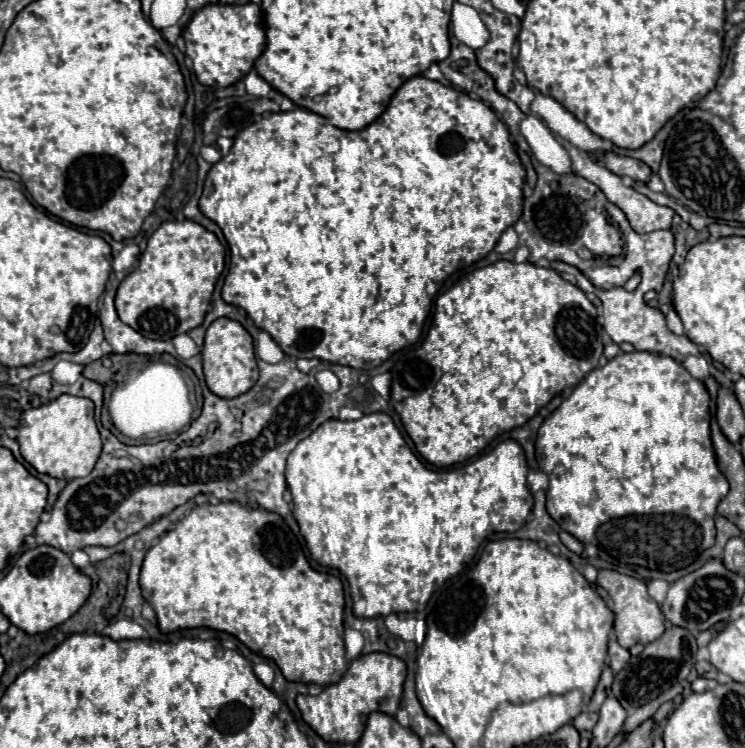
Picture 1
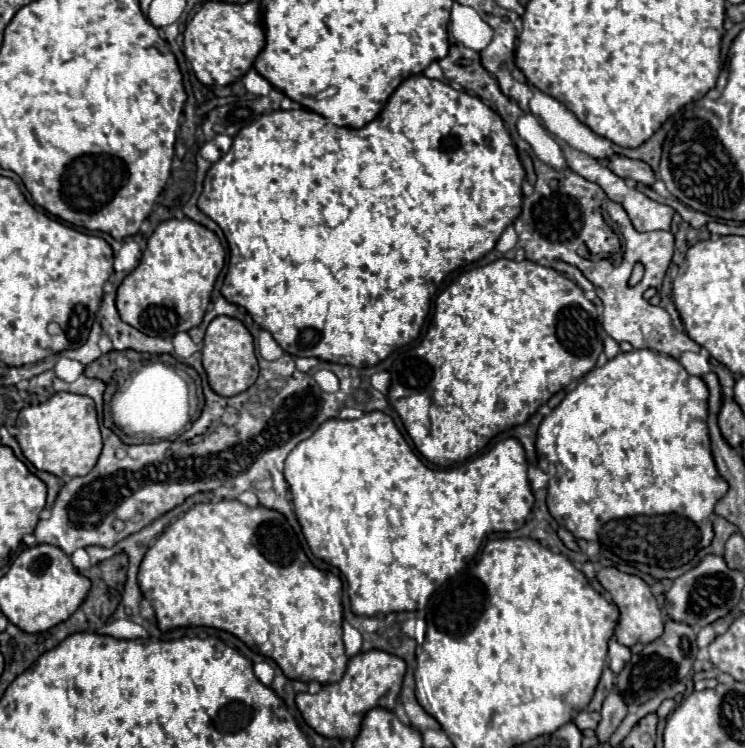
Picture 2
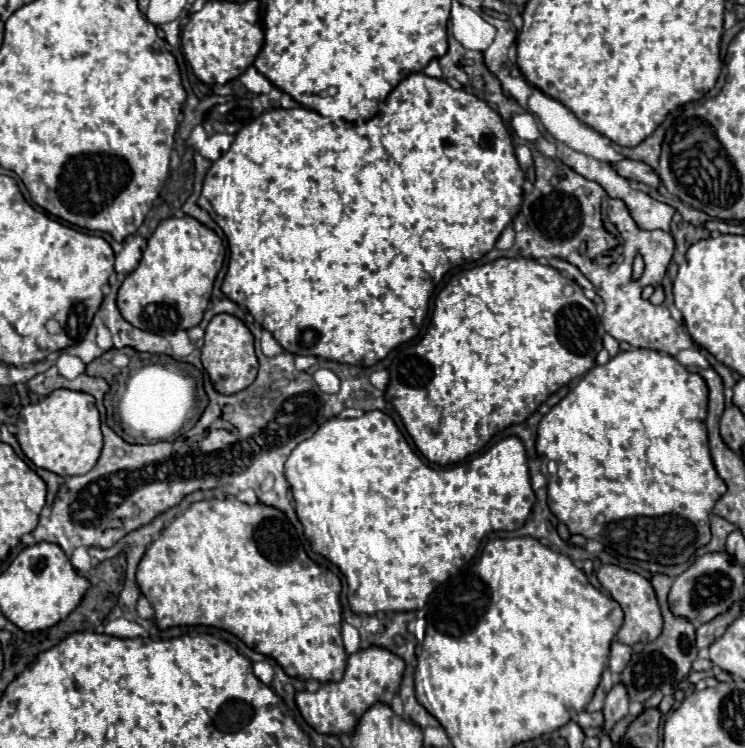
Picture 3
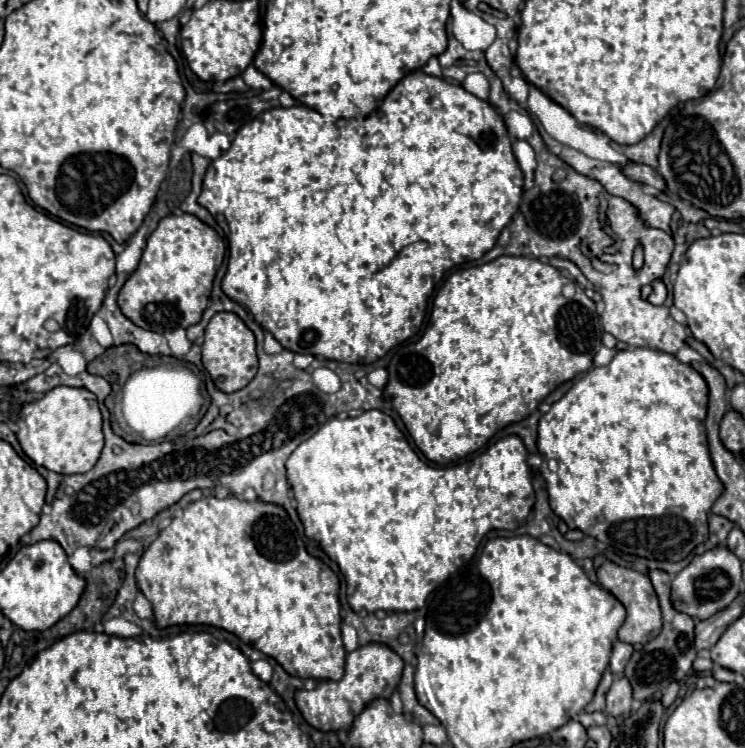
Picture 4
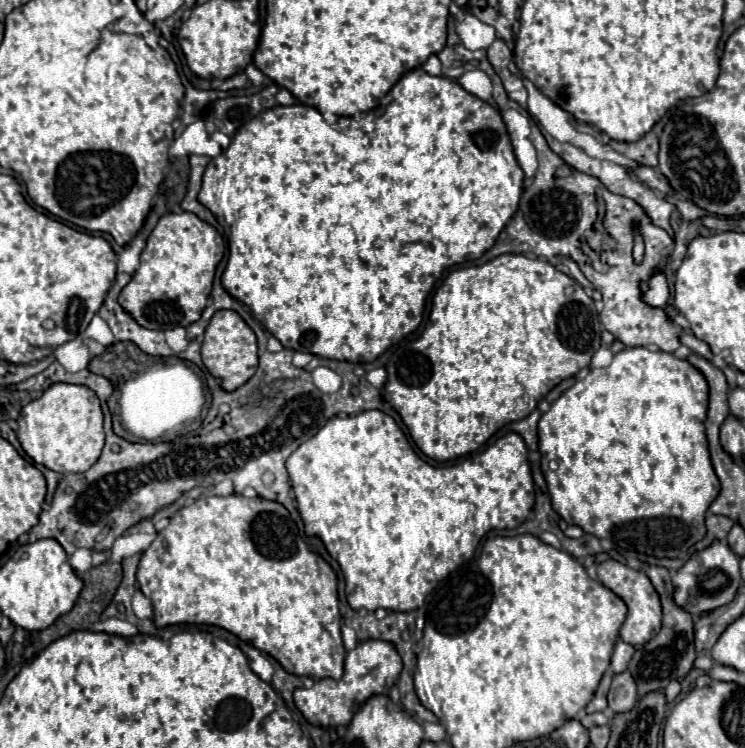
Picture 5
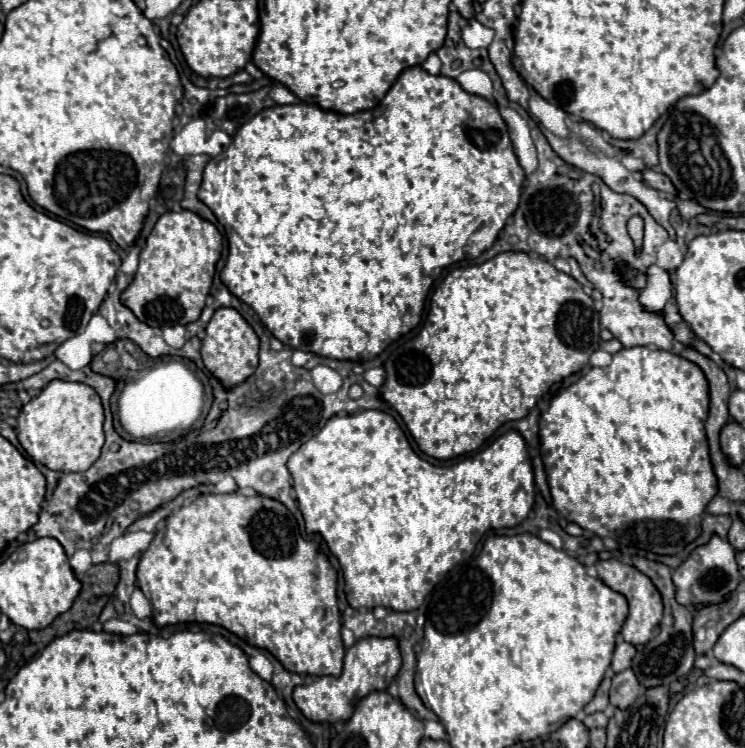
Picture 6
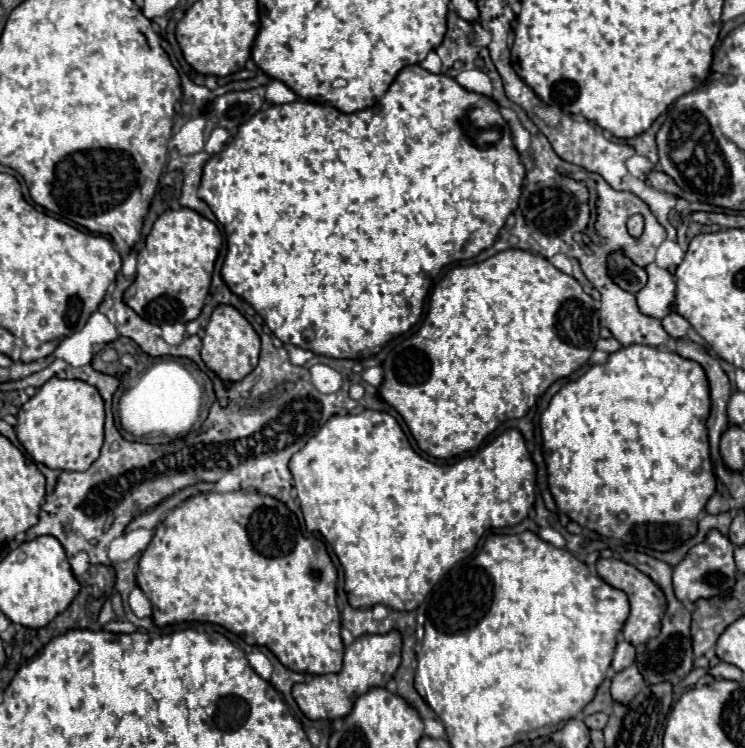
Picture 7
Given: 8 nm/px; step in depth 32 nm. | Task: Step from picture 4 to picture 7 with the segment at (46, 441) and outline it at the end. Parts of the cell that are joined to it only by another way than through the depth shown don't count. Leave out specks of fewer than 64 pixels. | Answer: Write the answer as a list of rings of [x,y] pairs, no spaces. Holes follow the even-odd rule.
[[[52,378],[20,408],[16,434],[36,462],[52,470],[88,470],[104,442],[104,400],[96,388],[82,380]]]

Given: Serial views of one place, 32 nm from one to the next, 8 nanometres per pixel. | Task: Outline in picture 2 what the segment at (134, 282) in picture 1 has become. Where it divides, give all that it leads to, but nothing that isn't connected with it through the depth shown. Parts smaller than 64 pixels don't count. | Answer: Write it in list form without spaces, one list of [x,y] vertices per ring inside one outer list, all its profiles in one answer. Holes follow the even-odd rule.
[[[190,218],[162,222],[148,238],[140,264],[118,288],[116,308],[120,318],[146,336],[172,338],[178,332],[188,332],[204,318],[224,258],[220,238],[202,224]]]

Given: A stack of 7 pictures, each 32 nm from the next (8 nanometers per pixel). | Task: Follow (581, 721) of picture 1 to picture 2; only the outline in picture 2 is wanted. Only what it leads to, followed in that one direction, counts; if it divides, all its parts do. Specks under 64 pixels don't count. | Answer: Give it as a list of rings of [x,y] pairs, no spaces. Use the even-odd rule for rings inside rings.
[[[580,712],[580,714],[574,718],[574,724],[576,724],[581,731],[588,730],[588,728],[596,728],[598,722],[600,722],[600,714],[598,714],[598,712]]]

